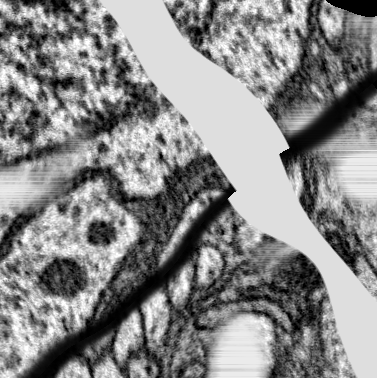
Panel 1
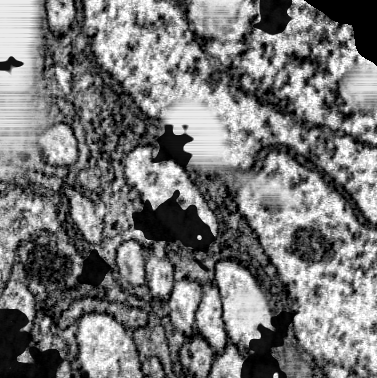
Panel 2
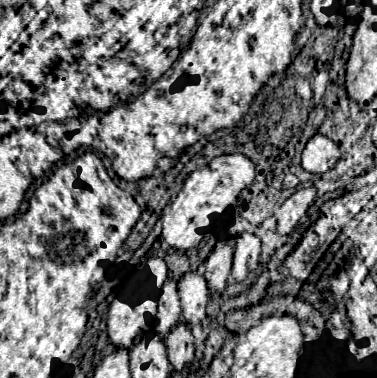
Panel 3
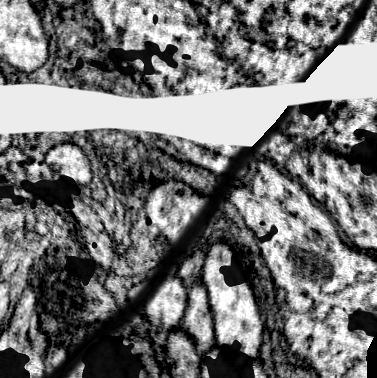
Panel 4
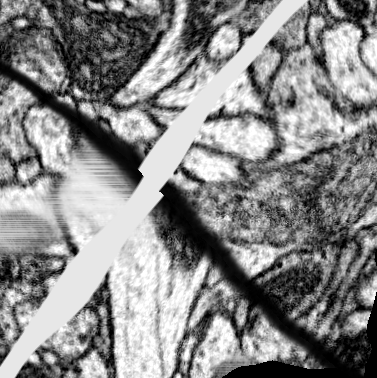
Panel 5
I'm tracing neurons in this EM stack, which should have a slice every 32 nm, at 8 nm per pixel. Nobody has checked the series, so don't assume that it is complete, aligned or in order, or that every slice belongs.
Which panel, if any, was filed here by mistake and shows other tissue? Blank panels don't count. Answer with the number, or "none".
5

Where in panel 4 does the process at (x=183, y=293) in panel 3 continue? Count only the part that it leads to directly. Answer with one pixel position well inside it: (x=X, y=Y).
(x=164, y=300)

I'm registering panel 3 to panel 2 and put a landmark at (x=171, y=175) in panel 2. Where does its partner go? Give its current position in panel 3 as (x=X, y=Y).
(x=206, y=183)

